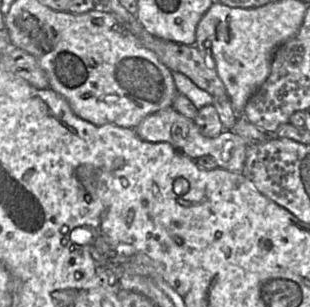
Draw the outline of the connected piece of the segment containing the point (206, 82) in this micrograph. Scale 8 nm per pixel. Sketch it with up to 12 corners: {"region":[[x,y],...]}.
{"region":[[134,34],[171,71],[226,95],[214,60],[195,45]]}

